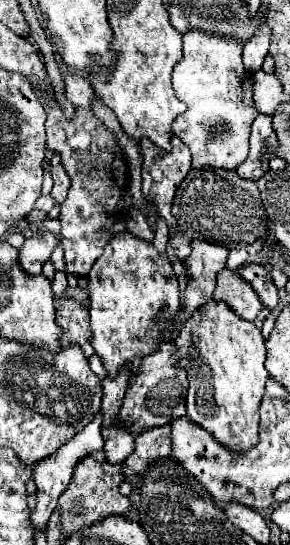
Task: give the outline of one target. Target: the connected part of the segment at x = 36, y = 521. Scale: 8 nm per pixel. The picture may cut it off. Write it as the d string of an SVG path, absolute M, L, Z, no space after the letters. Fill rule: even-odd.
M96 414L96 418L94 418L82 432L78 432L72 440L68 440L66 444L62 444L62 446L56 450L56 454L52 454L52 456L48 456L48 458L44 458L44 460L38 460L38 462L32 466L32 470L34 470L34 482L36 482L36 488L38 488L38 504L36 504L36 508L34 508L32 516L30 516L34 528L46 528L48 518L52 516L52 512L54 512L54 508L56 508L58 496L66 490L66 486L68 486L70 480L72 480L72 474L74 474L76 464L78 464L82 458L86 458L88 454L92 454L92 452L96 452L96 450L100 450L100 448L104 446L104 440L102 440L102 434L100 434L102 428L104 428L104 416L102 416L102 414Z

